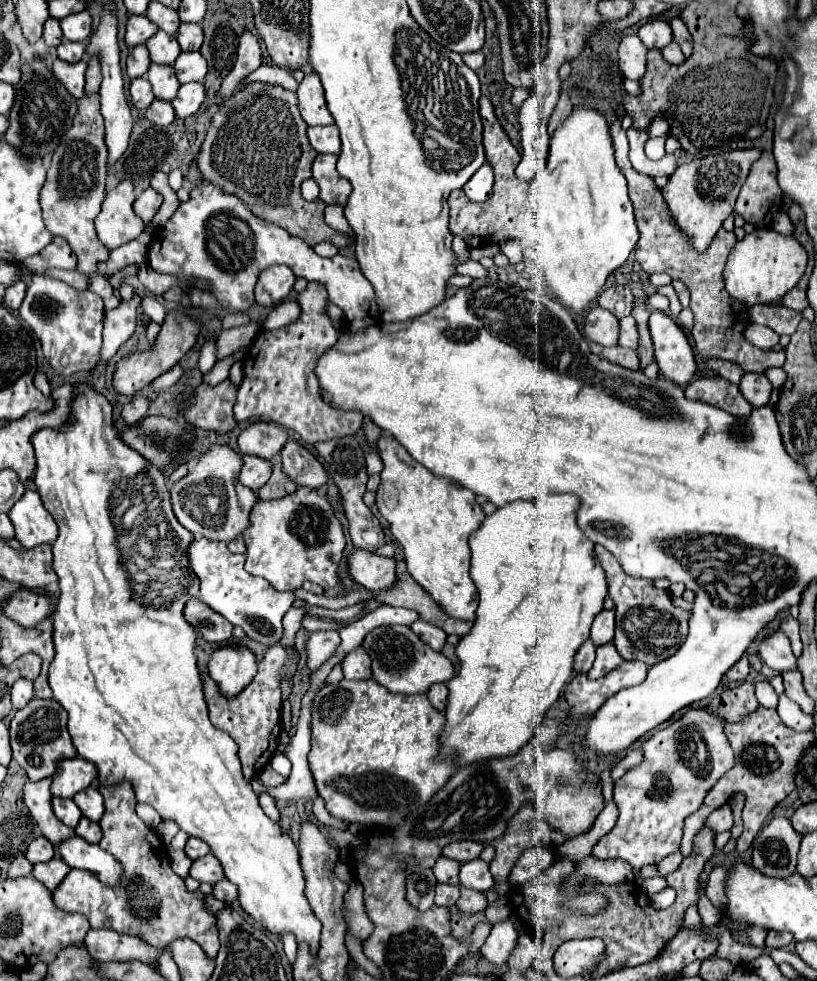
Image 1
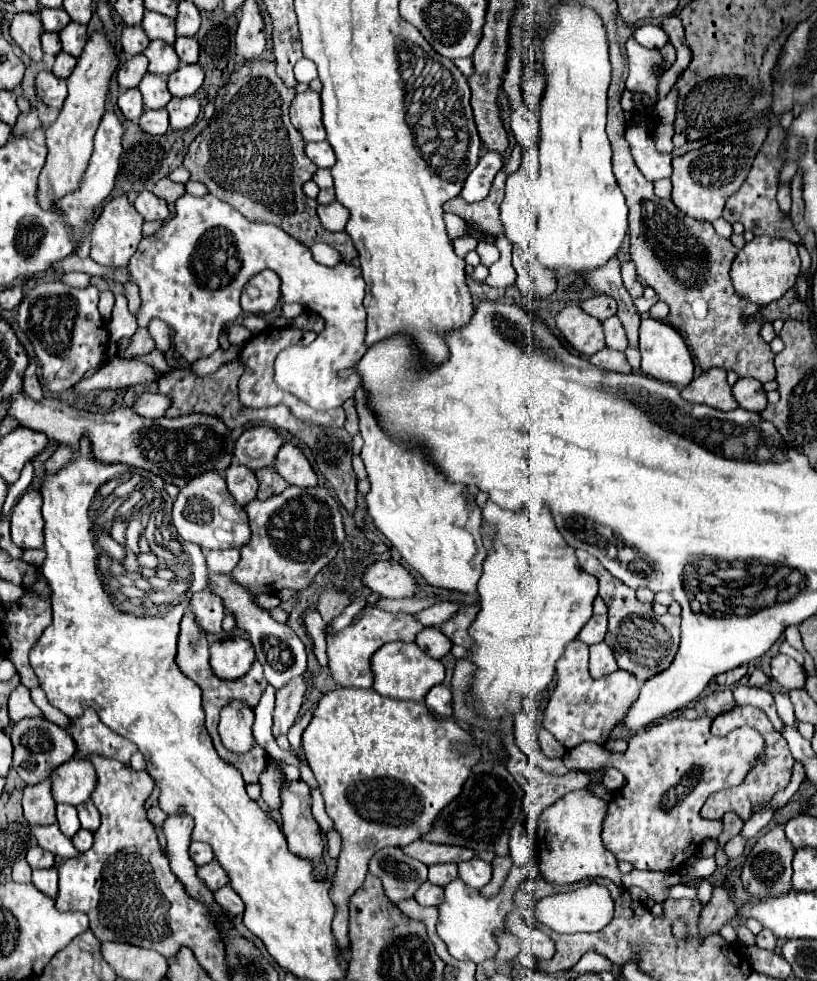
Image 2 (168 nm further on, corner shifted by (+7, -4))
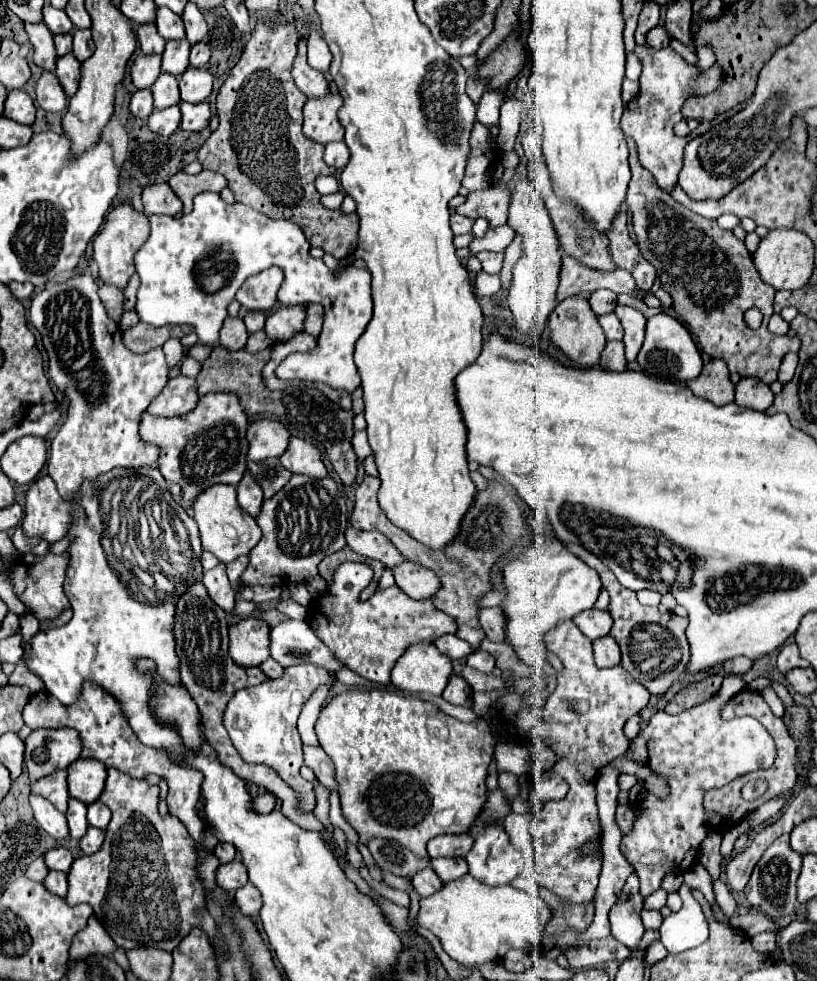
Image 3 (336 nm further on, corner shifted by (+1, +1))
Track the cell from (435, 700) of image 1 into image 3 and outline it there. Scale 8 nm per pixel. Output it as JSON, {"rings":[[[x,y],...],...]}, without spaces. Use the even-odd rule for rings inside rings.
{"rings":[[[456,674],[450,676],[448,686],[442,692],[442,698],[454,706],[466,706],[472,708],[472,688],[468,686],[468,682]]]}

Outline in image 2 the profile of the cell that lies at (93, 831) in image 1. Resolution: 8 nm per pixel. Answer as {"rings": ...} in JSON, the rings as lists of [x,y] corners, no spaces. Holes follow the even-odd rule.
{"rings":[[[80,829],[80,831],[78,831],[74,837],[72,837],[72,841],[74,841],[76,849],[80,849],[80,853],[88,851],[88,849],[92,847],[92,843],[94,843],[92,833],[90,833],[90,831],[86,831],[86,829]]]}

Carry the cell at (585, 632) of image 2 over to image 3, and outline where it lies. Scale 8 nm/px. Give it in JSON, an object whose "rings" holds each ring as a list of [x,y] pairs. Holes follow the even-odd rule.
{"rings":[[[590,608],[582,614],[578,614],[574,620],[572,620],[590,640],[598,640],[602,636],[606,636],[612,628],[612,616],[606,612],[606,610],[596,610],[596,608]]]}

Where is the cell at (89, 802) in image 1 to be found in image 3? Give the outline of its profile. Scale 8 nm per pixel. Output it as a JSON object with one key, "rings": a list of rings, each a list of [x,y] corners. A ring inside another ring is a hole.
{"rings":[[[96,800],[94,804],[88,806],[88,822],[90,822],[90,826],[104,830],[110,822],[110,810],[100,800]]]}

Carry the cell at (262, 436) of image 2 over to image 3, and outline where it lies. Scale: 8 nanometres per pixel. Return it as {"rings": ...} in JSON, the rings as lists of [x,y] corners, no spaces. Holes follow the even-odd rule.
{"rings":[[[256,420],[248,426],[246,440],[250,444],[248,460],[260,462],[266,458],[278,458],[288,448],[290,432],[278,420]]]}

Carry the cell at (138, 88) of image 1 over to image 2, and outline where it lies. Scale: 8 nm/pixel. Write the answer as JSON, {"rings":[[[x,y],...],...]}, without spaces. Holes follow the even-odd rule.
{"rings":[[[128,89],[118,97],[118,107],[126,119],[138,119],[144,113],[142,95],[138,89]]]}

